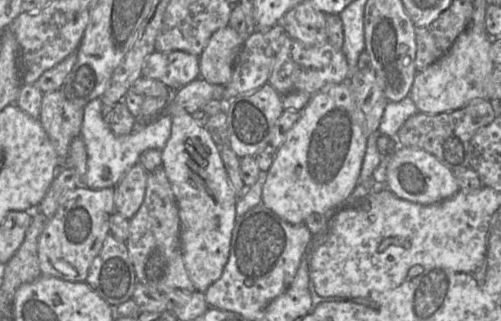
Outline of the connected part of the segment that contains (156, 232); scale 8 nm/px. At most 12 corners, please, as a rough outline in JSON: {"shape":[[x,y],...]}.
{"shape":[[163,167],[148,173],[124,243],[137,282],[196,291]]}

